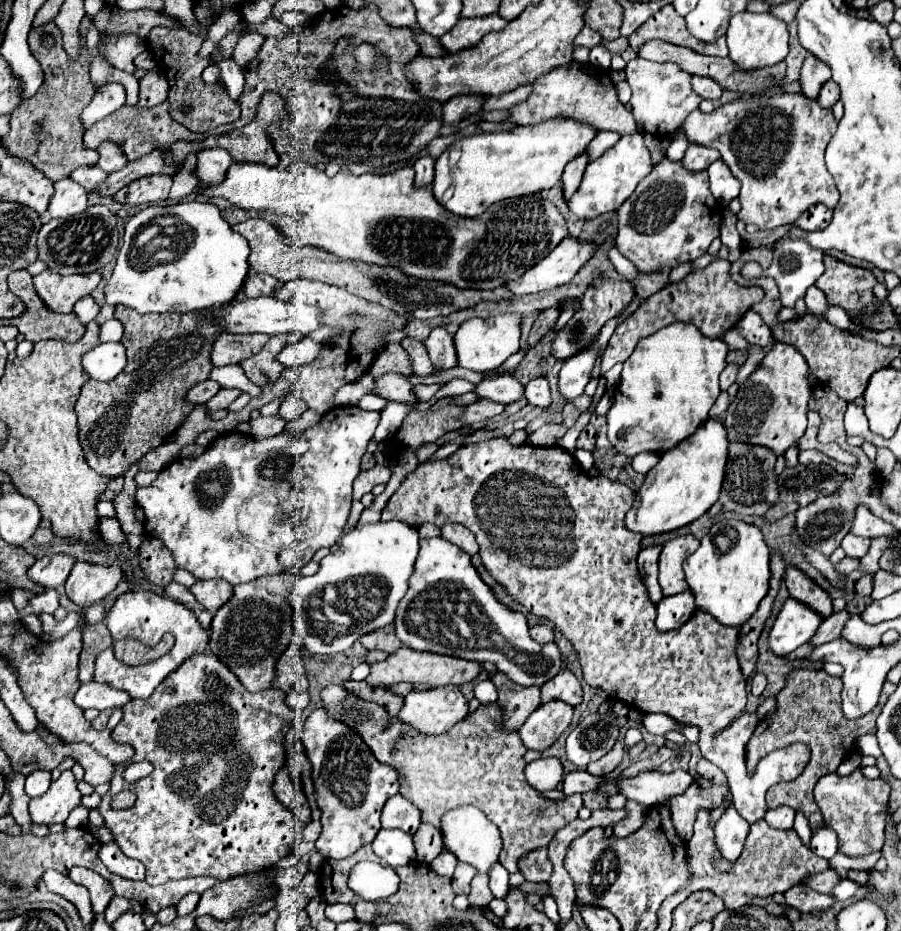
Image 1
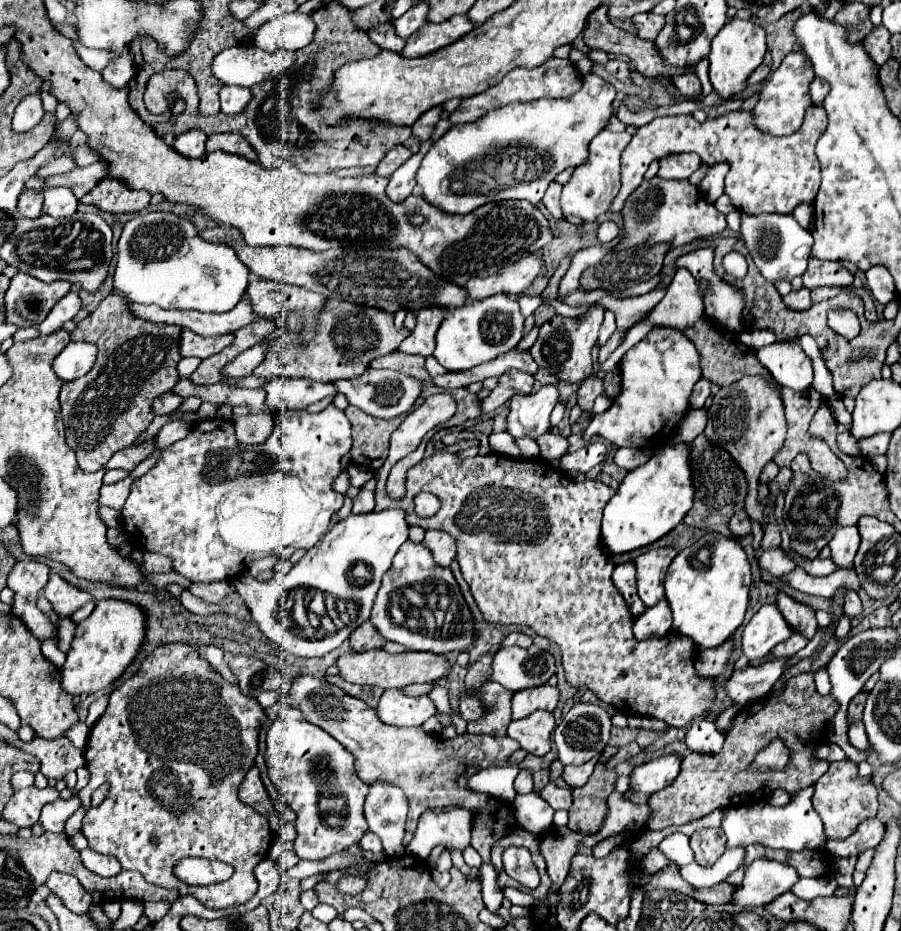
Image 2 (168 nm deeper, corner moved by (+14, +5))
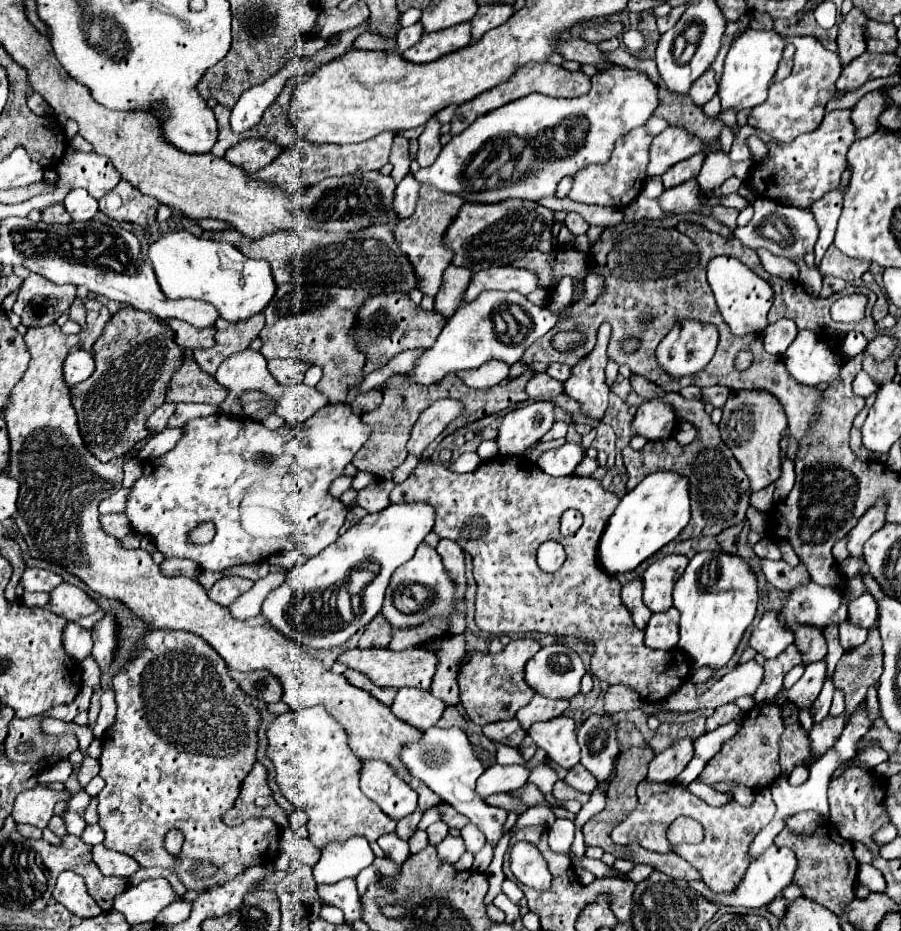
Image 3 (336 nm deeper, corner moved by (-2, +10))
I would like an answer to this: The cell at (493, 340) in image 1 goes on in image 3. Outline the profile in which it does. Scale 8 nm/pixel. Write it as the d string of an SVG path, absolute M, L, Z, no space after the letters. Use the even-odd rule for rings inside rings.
M486 290L474 302L462 304L456 310L456 314L442 328L436 344L420 356L414 370L408 374L418 384L432 384L450 372L474 370L490 360L514 364L522 358L526 348L544 336L556 322L556 314L552 314L548 308L532 304L520 292Z

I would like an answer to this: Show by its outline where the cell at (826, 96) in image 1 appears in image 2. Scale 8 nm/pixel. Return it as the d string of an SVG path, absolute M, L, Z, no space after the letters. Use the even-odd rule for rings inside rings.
M816 77L816 79L812 81L812 85L810 85L810 95L812 95L814 105L822 103L822 101L824 101L824 97L828 95L828 91L830 91L830 85L828 85L824 79Z

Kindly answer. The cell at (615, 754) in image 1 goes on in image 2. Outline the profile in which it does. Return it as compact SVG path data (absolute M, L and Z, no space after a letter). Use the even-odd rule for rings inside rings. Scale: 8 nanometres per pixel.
M598 757L580 765L580 767L564 767L564 773L562 773L562 779L568 783L568 787L576 787L576 785L586 785L588 783L588 777L592 775L594 771L594 765L598 763Z

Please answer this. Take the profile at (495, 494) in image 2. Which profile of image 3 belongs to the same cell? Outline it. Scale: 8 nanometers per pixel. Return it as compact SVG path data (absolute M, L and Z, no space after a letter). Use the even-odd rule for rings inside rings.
M442 398L420 414L408 440L408 452L414 454L420 462L416 470L402 484L394 486L394 490L390 492L390 502L430 504L436 510L434 532L440 538L450 538L454 542L460 542L460 546L474 558L474 580L478 584L476 626L480 630L488 634L544 632L554 636L576 636L586 644L594 646L590 670L596 678L608 684L624 684L632 688L644 702L646 700L664 702L664 698L668 698L672 690L678 690L684 684L684 680L688 680L692 662L688 662L688 656L678 648L664 652L664 650L652 650L644 644L644 630L636 628L630 610L622 604L620 598L622 586L618 584L616 574L604 572L604 568L598 564L598 542L604 532L604 524L620 504L620 496L616 492L604 490L600 480L594 478L580 478L576 474L554 478L542 472L538 464L530 462L526 456L516 458L516 456L500 454L496 458L482 462L474 472L468 474L456 474L442 464L432 464L430 460L424 460L422 458L424 448L440 434L440 430L444 430L456 416L460 416L462 408L464 408L462 402L456 402L454 398ZM568 508L580 510L584 524L574 534L562 536L560 516ZM546 540L556 540L566 550L564 566L552 574L540 570L540 566L536 564L536 550Z

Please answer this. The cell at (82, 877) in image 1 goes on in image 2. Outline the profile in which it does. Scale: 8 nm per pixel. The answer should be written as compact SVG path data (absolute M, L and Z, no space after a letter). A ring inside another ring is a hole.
M52 873L48 877L48 881L46 881L46 887L72 913L78 913L78 915L88 913L88 907L90 907L88 893L84 891L84 887L80 887L80 883L76 883L76 879L72 879L72 875L68 875L68 873Z

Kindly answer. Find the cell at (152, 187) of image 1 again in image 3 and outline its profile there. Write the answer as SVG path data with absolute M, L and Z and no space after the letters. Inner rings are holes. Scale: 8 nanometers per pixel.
M120 180L114 190L110 190L100 200L100 210L114 220L120 222L134 222L146 226L156 220L156 212L160 202L156 198L140 194L130 182Z

